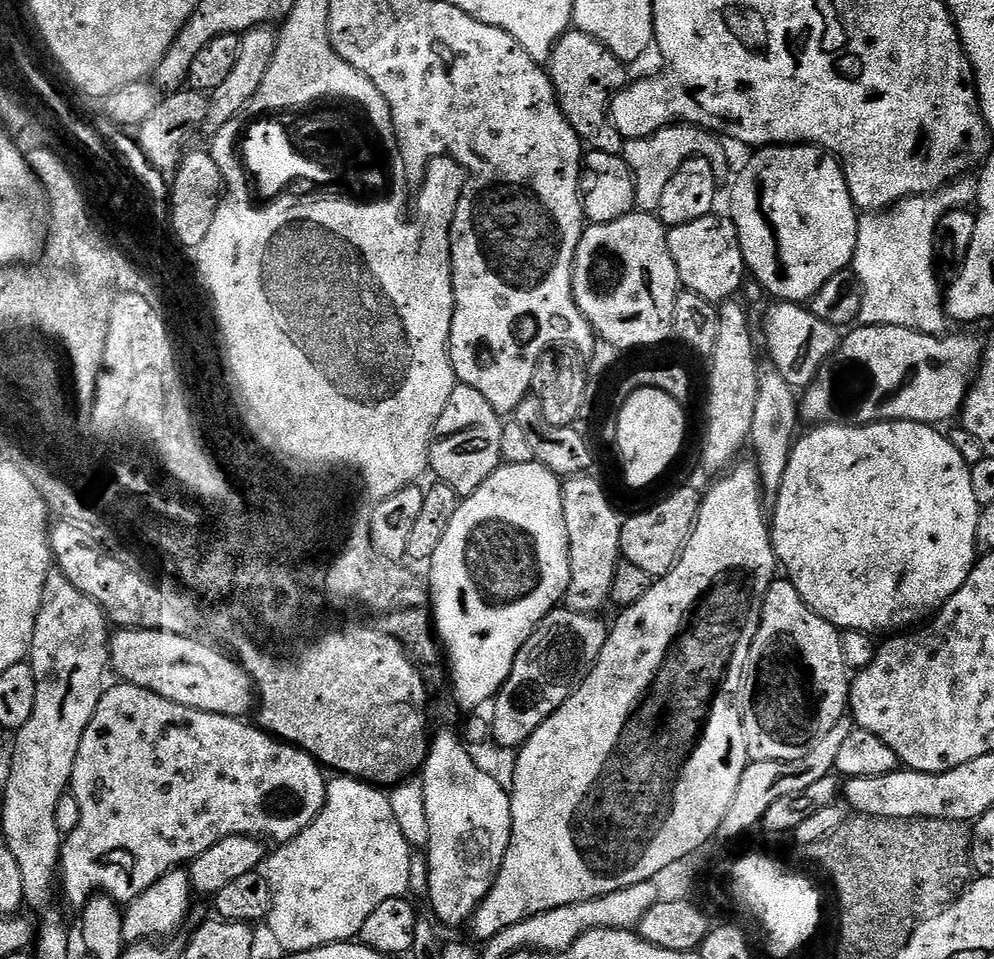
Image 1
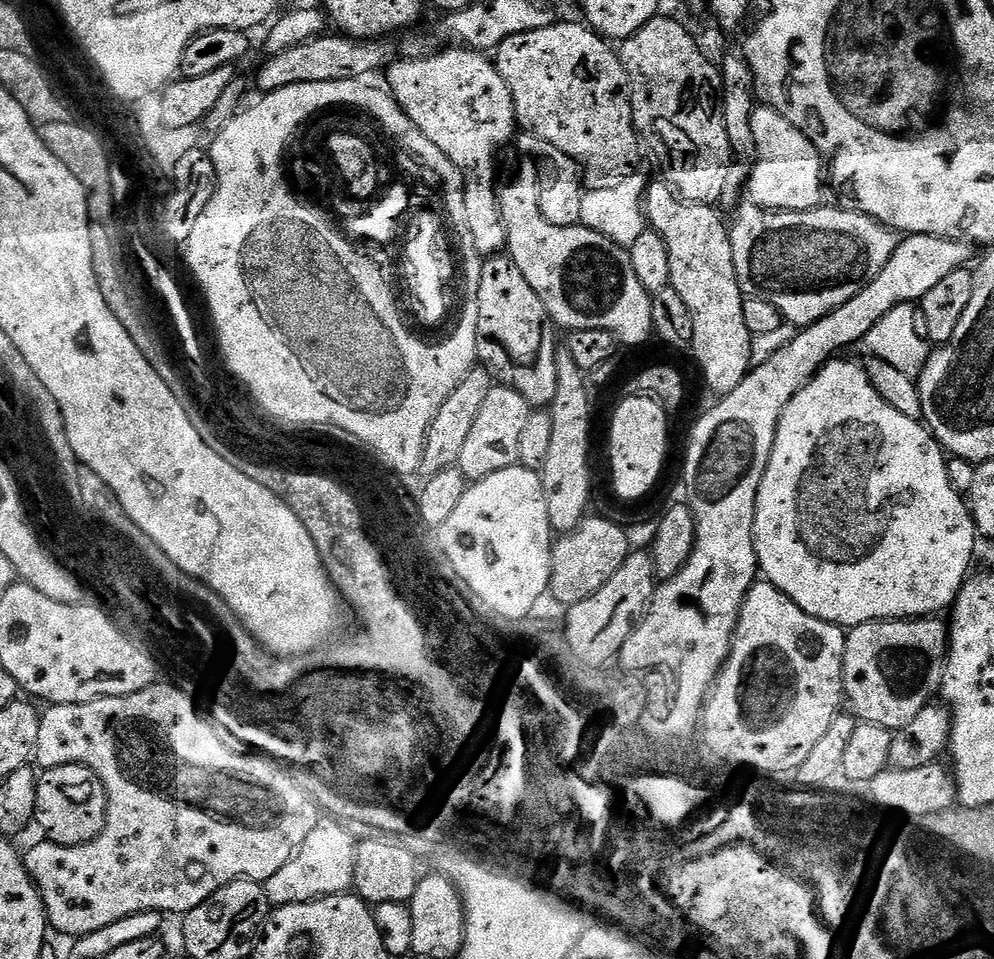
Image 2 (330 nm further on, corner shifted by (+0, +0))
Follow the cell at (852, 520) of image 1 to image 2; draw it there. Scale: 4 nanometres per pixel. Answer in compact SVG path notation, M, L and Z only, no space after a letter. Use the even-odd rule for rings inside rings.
M833 358L816 373L814 379L808 381L808 385L798 394L794 394L794 398L784 407L782 418L778 422L778 430L774 438L774 450L770 454L770 462L766 466L766 474L762 474L762 486L758 486L758 498L756 499L756 517L754 518L754 546L756 547L756 563L759 571L762 573L763 579L774 585L778 590L782 590L782 594L786 594L796 603L802 610L806 610L806 614L810 614L814 618L818 618L822 622L830 622L838 624L845 630L851 630L862 626L863 624L874 624L878 620L918 620L921 618L932 618L940 611L951 609L955 604L958 594L962 590L964 581L970 575L968 567L972 564L972 555L976 552L976 540L978 541L978 533L976 523L972 517L972 512L968 508L967 499L954 487L948 477L948 460L946 453L941 448L938 441L932 437L932 433L920 420L911 420L906 418L906 414L898 414L898 410L894 410L894 406L890 406L890 402L886 402L883 396L878 394L878 390L872 384L872 380L868 377L867 367L863 363L855 364L852 360L840 360L841 358Z

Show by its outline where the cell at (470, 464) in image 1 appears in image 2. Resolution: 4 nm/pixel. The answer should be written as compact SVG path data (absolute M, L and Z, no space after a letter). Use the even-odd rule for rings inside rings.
M505 386L492 387L490 394L486 394L486 402L482 402L482 410L478 410L478 418L474 418L474 426L470 426L470 434L462 446L458 467L469 482L485 480L490 478L490 474L498 474L498 470L519 465L518 445L522 429L526 427L526 418L530 418L533 410L518 390Z

